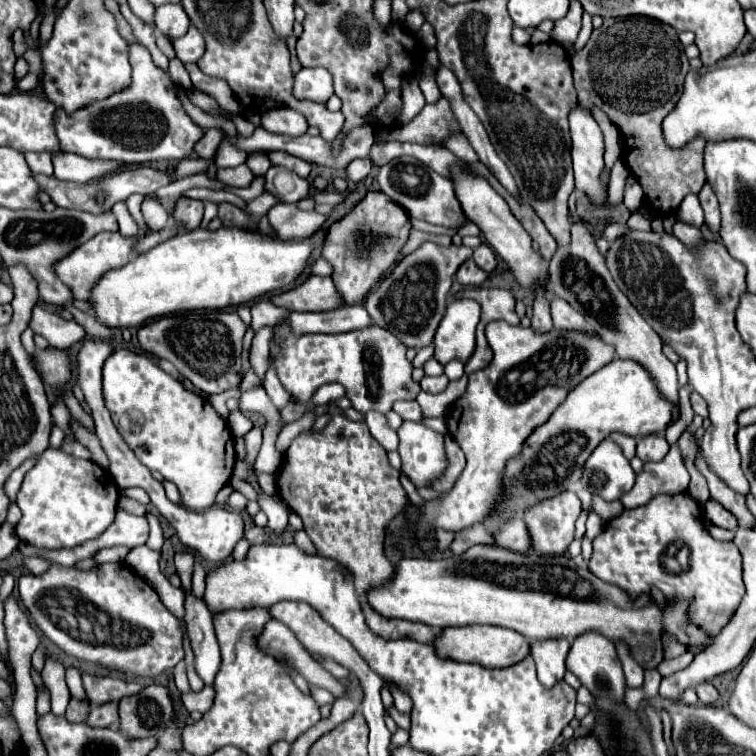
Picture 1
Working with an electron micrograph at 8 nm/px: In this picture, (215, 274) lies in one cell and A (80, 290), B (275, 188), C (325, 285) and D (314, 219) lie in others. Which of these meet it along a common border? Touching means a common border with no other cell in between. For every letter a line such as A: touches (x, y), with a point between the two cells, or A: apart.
A: touches (107, 271)
B: apart
C: touches (278, 292)
D: touches (292, 240)

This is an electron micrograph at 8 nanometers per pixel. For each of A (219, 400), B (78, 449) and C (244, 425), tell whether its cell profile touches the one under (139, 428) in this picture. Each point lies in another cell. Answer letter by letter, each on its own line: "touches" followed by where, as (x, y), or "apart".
A: touches (215, 410)
B: apart
C: touches (229, 429)

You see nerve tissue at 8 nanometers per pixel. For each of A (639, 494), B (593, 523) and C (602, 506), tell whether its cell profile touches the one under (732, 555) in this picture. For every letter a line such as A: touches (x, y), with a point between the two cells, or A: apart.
A: touches (654, 497)
B: touches (600, 532)
C: touches (615, 517)

